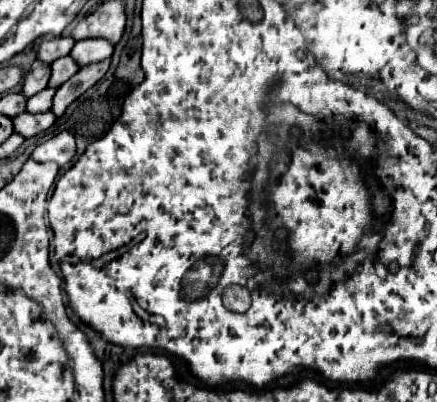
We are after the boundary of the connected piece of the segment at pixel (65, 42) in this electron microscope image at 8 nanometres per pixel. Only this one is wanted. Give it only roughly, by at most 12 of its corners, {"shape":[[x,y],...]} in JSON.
{"shape":[[52,37],[38,49],[42,63],[54,63],[66,57],[74,39]]}

